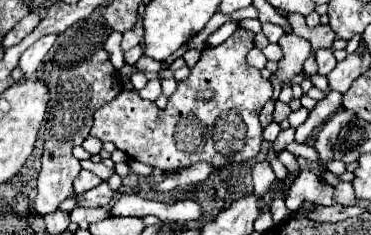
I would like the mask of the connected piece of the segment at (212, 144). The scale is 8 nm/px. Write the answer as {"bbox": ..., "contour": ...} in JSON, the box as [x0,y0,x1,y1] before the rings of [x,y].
{"bbox":[91,28,273,174],"contour":[[[237,28],[237,32],[215,48],[205,48],[199,62],[193,66],[191,76],[181,80],[175,94],[169,98],[163,110],[155,102],[143,100],[135,90],[121,90],[109,104],[101,106],[93,114],[91,136],[101,142],[113,142],[121,152],[131,156],[137,162],[159,168],[165,174],[181,172],[197,162],[209,162],[215,170],[223,168],[227,162],[245,162],[259,154],[263,142],[263,126],[259,122],[259,112],[265,102],[273,96],[273,86],[261,72],[245,62],[247,52],[253,48],[253,32]]]}

